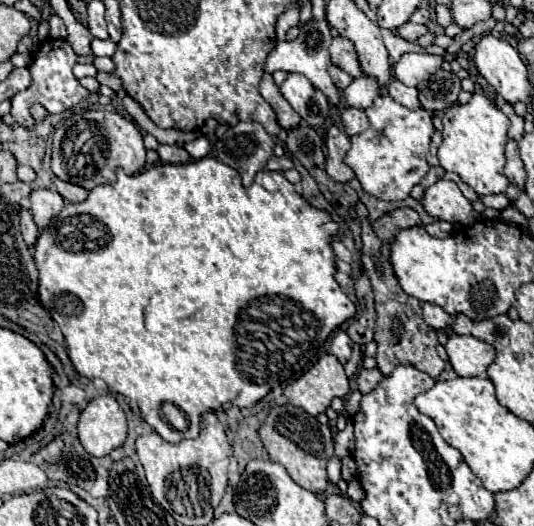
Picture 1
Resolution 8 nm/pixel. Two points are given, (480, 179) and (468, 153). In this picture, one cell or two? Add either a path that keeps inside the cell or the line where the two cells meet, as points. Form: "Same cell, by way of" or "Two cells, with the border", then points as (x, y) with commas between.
Same cell, by way of (479, 166)

